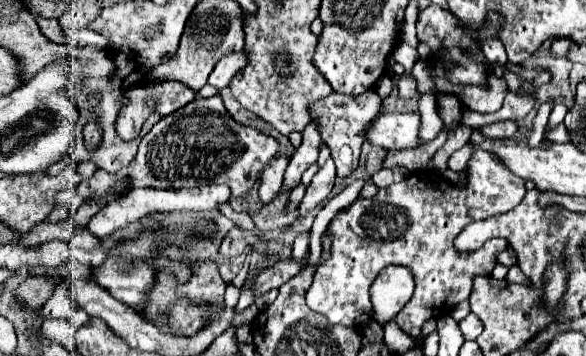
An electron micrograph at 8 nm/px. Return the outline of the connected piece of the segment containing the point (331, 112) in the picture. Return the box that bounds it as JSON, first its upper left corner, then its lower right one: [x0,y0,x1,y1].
[308,91,382,177]

